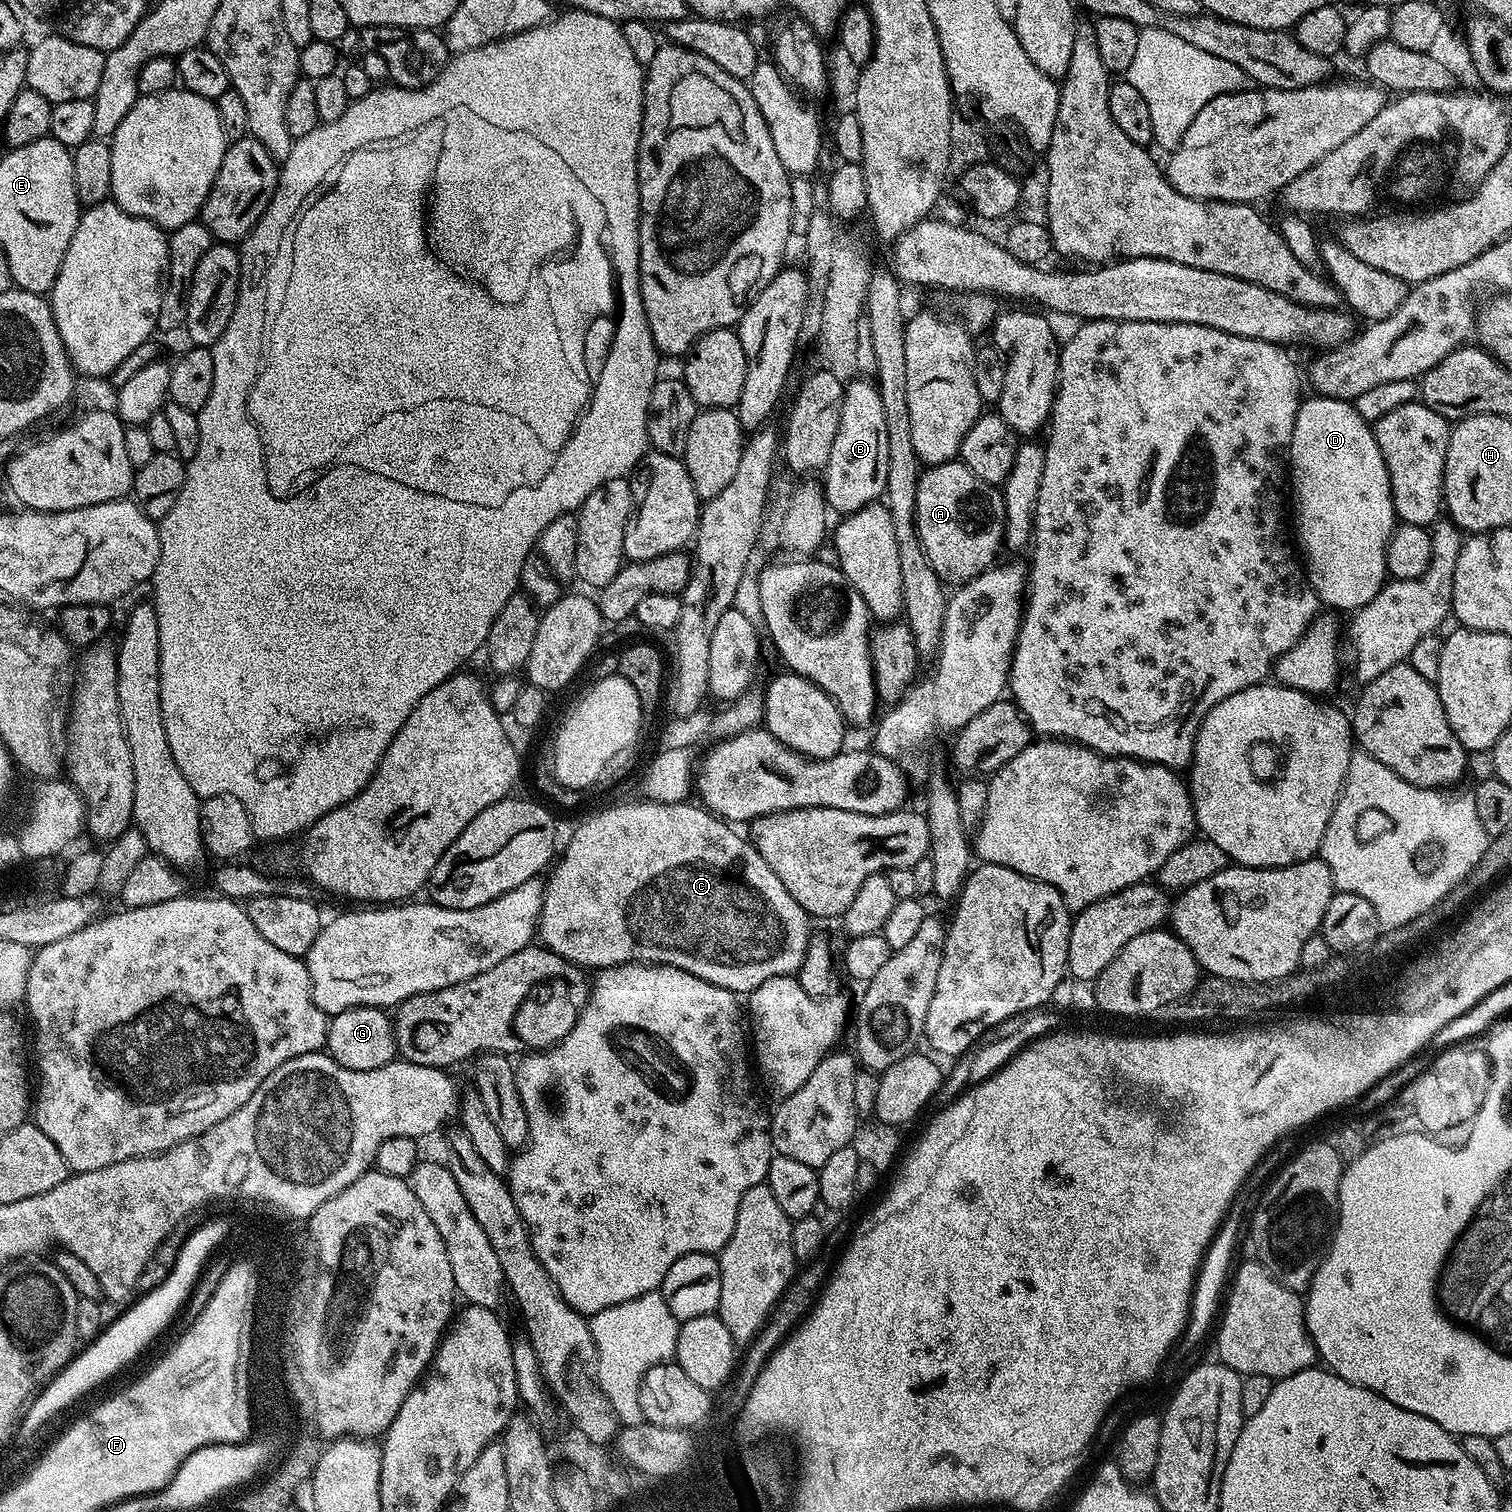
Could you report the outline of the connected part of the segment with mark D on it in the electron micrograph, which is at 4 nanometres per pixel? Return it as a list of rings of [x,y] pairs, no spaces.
[[[1319,394],[1309,397],[1300,405],[1292,441],[1286,449],[1286,464],[1290,469],[1290,508],[1296,511],[1294,540],[1306,569],[1308,583],[1316,591],[1321,605],[1328,607],[1329,604],[1337,608],[1332,609],[1337,613],[1352,614],[1383,590],[1388,576],[1386,550],[1398,523],[1390,474],[1386,470],[1382,450],[1378,450],[1373,425],[1358,414],[1355,403]]]

